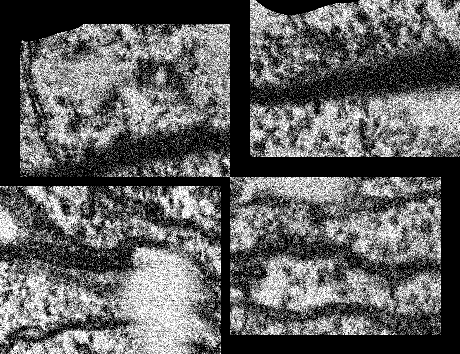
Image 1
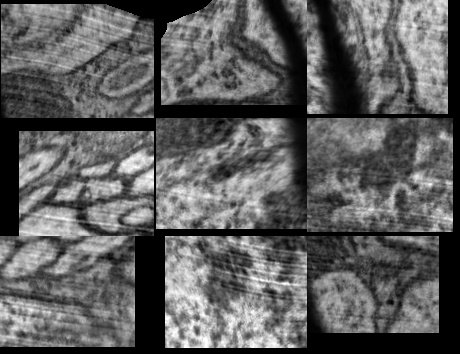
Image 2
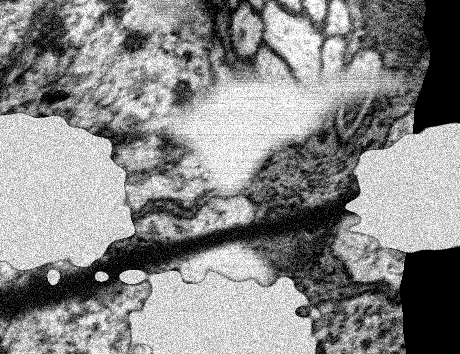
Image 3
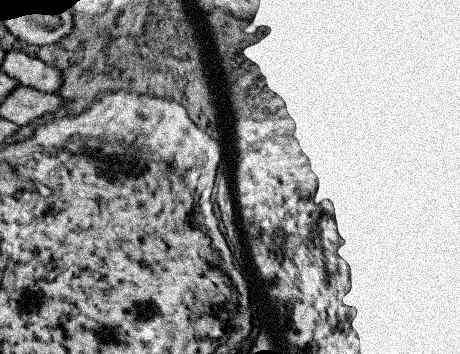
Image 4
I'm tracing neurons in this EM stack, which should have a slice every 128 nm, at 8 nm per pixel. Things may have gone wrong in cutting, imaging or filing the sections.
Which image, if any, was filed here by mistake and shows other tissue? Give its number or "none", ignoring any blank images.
1

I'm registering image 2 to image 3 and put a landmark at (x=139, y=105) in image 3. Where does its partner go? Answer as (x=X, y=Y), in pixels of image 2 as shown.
(x=328, y=140)

